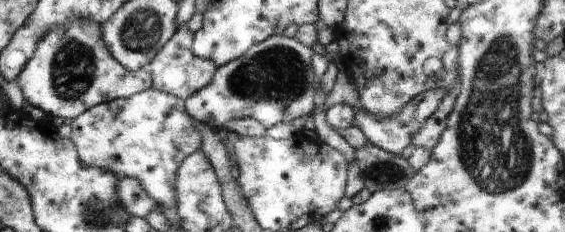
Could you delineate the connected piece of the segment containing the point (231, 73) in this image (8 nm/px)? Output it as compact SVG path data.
M282 34L270 35L266 40L252 45L241 57L218 67L207 86L184 100L187 113L195 122L214 131L223 131L224 125L229 120L237 118L256 119L266 128L276 123L291 123L299 117L307 118L314 112L313 96L319 87L311 63L313 54L312 48L307 47L295 37L289 38Z

